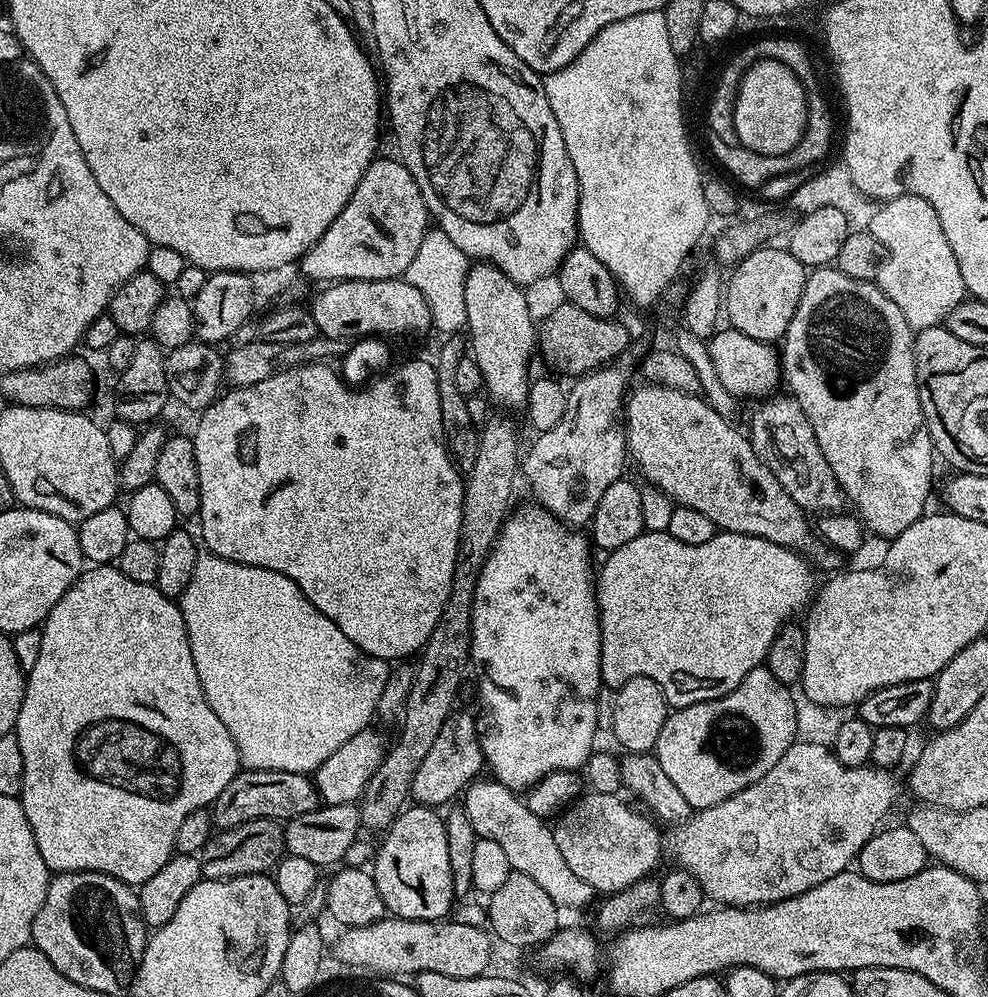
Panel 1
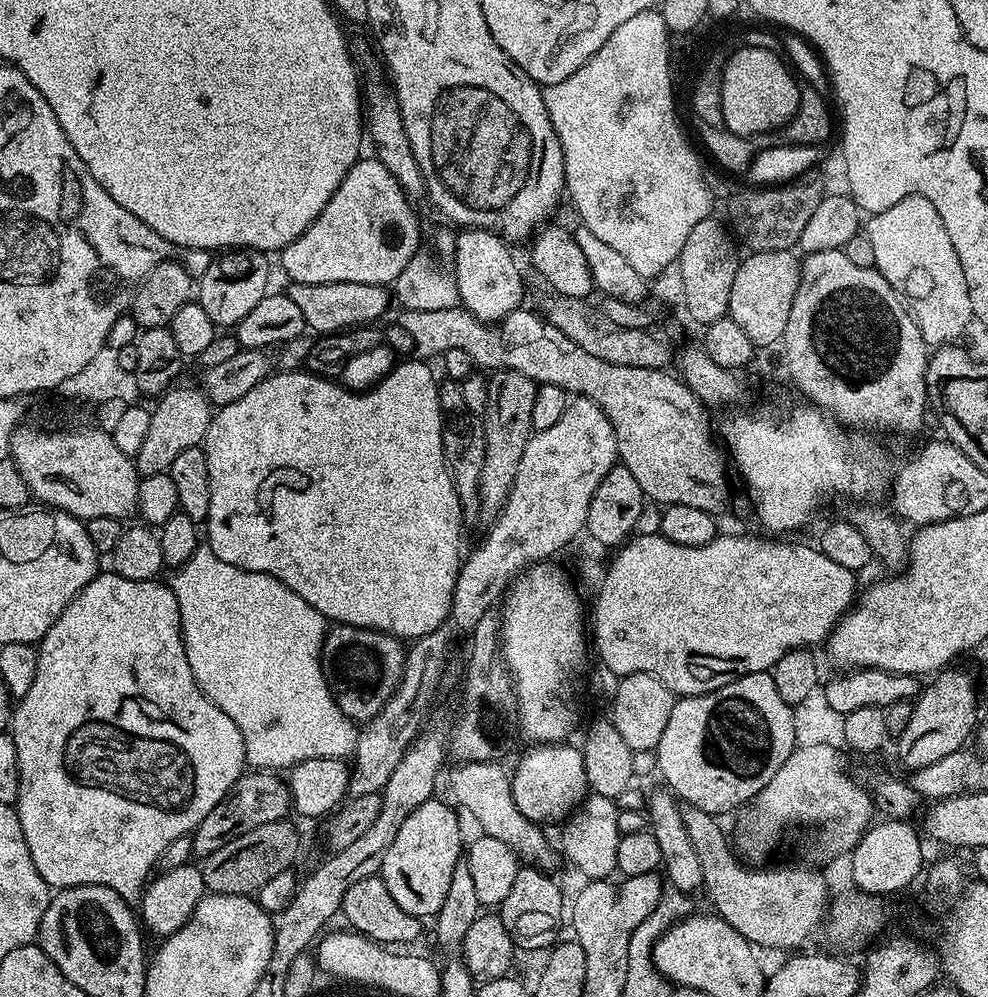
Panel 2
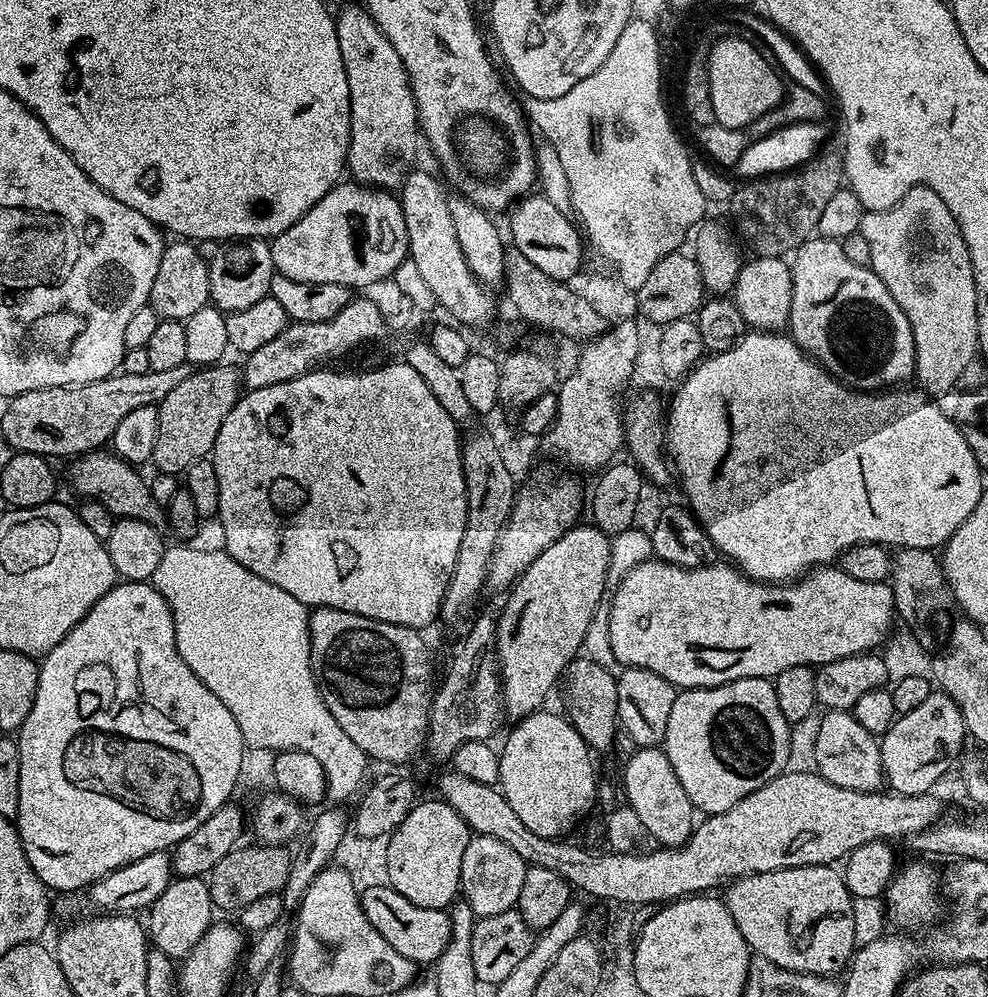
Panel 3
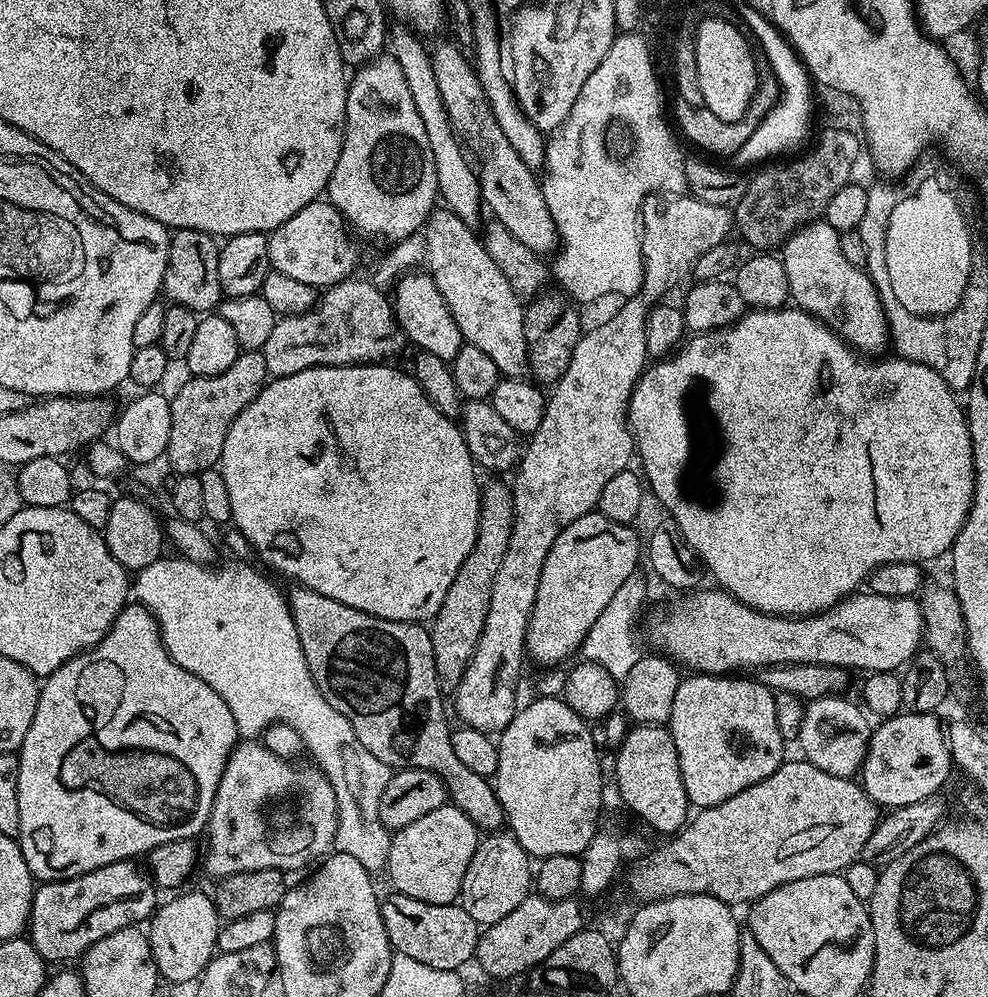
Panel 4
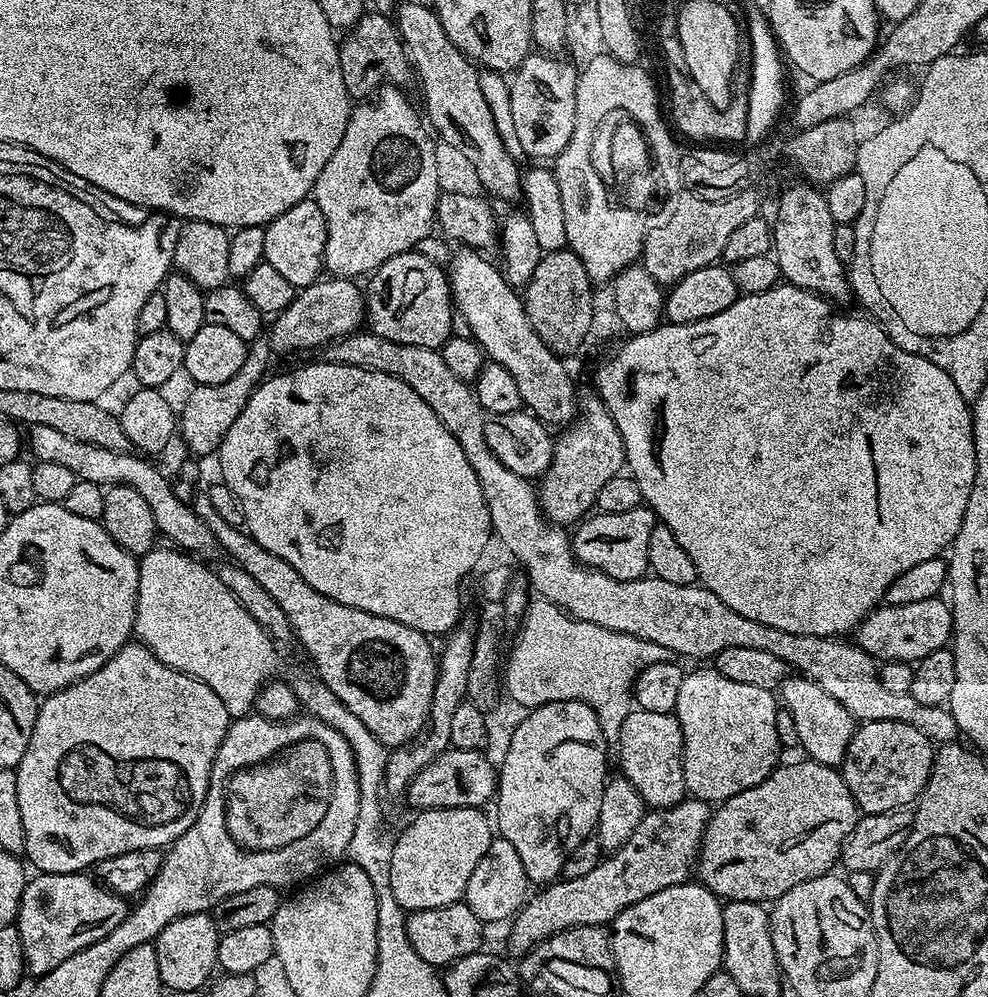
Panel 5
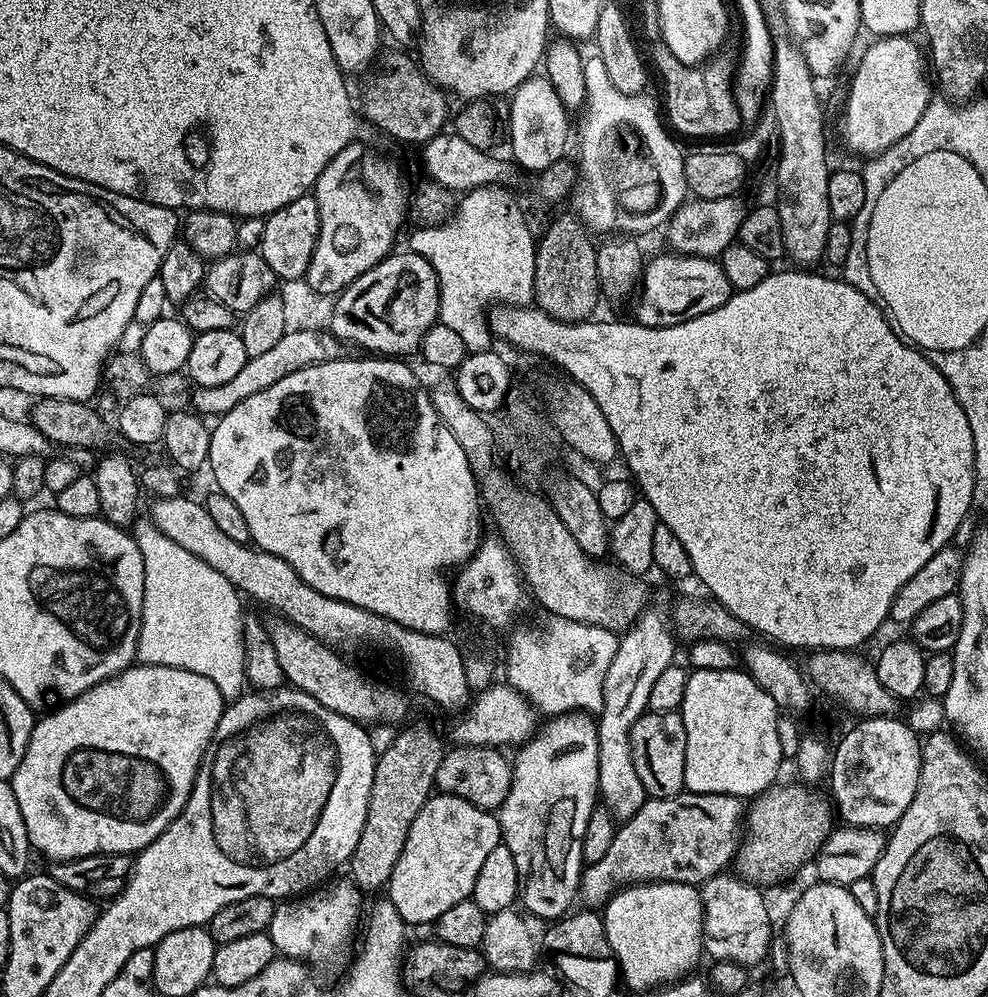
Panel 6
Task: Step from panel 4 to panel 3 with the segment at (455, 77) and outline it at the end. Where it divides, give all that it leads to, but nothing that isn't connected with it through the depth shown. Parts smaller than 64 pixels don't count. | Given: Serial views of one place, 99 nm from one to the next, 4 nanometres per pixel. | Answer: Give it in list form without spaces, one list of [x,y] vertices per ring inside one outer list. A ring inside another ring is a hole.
[[[529,194],[511,209],[510,215],[512,221],[509,222],[508,228],[512,231],[511,247],[526,254],[526,258],[530,258],[530,262],[534,262],[534,266],[538,266],[542,274],[568,282],[573,275],[581,271],[580,259],[584,256],[585,248],[581,229],[549,199],[541,194]]]

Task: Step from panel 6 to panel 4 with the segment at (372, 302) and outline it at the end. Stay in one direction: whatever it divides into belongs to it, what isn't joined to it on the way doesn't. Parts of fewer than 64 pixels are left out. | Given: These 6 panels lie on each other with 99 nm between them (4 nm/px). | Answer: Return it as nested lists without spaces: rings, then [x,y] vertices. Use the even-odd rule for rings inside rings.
[[[409,271],[401,275],[394,284],[394,311],[396,323],[404,334],[405,341],[422,352],[434,354],[434,358],[442,358],[451,362],[458,350],[465,344],[462,330],[458,330],[458,322],[454,322],[454,314],[450,314],[450,306],[446,306],[446,298],[438,294],[438,286],[434,286],[434,278],[427,271]]]

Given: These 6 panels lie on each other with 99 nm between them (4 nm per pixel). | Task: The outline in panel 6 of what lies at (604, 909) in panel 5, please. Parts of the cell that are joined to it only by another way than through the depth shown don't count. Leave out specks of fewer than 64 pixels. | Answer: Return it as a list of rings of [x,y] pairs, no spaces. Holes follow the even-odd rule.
[[[687,790],[676,796],[661,796],[645,800],[642,810],[634,818],[623,821],[610,842],[610,850],[599,862],[587,865],[580,874],[579,899],[585,900],[592,910],[603,909],[604,905],[616,895],[621,888],[630,888],[633,884],[675,884],[702,885],[711,876],[721,875],[724,868],[733,863],[738,847],[738,837],[742,832],[742,817],[746,808],[739,796],[726,794],[698,794]]]

